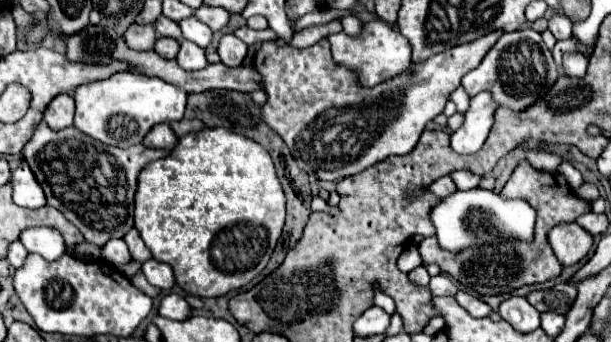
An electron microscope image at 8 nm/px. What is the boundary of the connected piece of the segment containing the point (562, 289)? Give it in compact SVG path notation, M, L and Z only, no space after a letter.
M558 283L546 291L532 291L528 295L528 303L532 303L540 313L554 311L566 315L576 299L576 287L572 283Z

